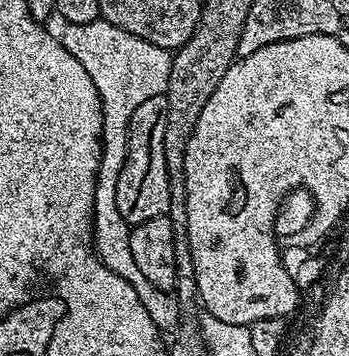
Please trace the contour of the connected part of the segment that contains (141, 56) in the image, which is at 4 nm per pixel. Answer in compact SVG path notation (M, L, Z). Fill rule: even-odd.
M100 17L84 25L66 23L63 28L60 38L64 49L84 67L84 73L88 73L92 79L102 106L102 156L94 194L94 252L105 267L116 273L116 277L124 277L124 281L136 289L136 297L140 297L144 309L148 309L148 317L152 317L159 332L166 333L169 327L178 323L180 303L171 292L156 289L156 285L152 285L152 281L148 281L148 277L136 269L136 261L132 261L131 226L124 221L124 217L120 217L120 209L116 209L116 181L128 157L132 113L136 113L136 109L143 101L148 101L148 97L166 94L168 73L172 73L171 52L165 51L160 45L152 45L152 41L132 37L132 33L116 29L116 25Z

